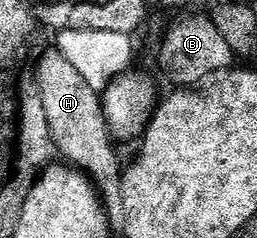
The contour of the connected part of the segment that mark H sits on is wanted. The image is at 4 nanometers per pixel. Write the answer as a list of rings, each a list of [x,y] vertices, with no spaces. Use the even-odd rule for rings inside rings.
[[[57,50],[44,53],[42,61],[39,64],[37,61],[36,79],[44,102],[44,118],[48,118],[50,139],[54,141],[57,155],[62,155],[66,159],[63,161],[89,174],[107,205],[121,205],[124,164],[114,153],[115,141],[106,122],[103,97],[84,82],[76,66],[72,66],[72,62],[68,62],[68,58]]]

